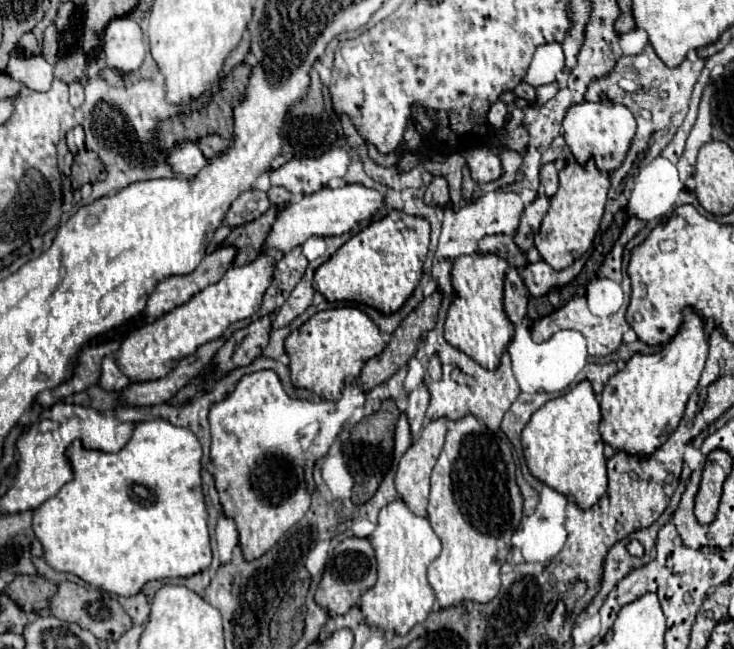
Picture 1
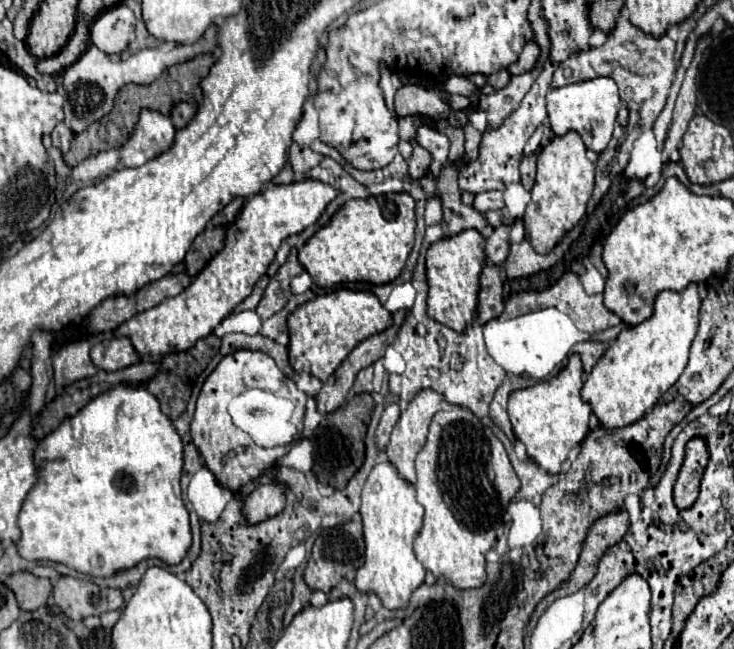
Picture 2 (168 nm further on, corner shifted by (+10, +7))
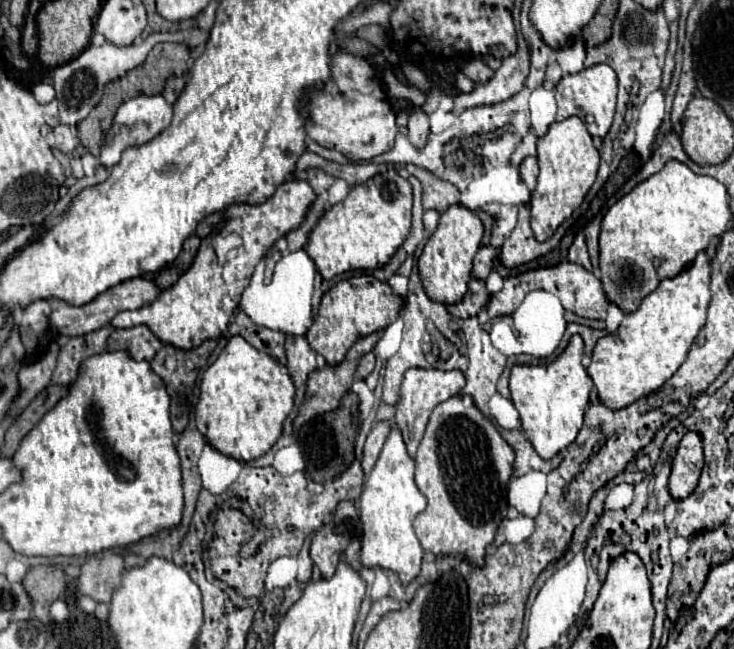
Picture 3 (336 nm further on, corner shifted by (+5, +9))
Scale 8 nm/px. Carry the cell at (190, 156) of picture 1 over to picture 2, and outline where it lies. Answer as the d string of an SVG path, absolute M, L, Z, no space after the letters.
M141 110L139 122L129 132L127 142L119 150L119 162L123 166L143 166L171 146L175 128L167 116L155 110Z

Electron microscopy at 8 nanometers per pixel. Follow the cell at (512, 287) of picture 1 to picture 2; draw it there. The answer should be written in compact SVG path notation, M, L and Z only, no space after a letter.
M485 266L479 276L479 300L475 324L485 324L503 312L503 280L497 266Z

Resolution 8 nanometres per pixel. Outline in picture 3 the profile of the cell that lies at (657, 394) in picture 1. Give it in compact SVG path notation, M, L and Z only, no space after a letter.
M700 252L690 270L676 278L666 278L648 294L636 312L624 316L620 328L598 340L588 376L592 378L600 402L610 410L620 410L656 392L682 366L688 350L706 322L710 302L710 260Z

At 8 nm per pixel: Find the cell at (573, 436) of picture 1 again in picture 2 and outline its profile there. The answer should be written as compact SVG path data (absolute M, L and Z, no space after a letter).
M571 354L569 356L569 362L567 366L543 380L543 382L537 382L535 386L529 386L529 388L521 388L521 390L513 390L509 394L509 418L511 418L511 424L513 424L513 432L515 436L527 446L527 454L547 472L551 474L559 474L561 470L561 462L567 460L569 452L573 446L581 444L583 438L587 436L589 432L589 414L591 414L591 408L589 404L581 398L581 386L583 386L583 366L581 366L581 358L579 354Z

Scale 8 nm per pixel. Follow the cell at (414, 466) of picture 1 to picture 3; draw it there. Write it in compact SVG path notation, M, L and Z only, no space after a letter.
M410 368L404 374L404 382L402 382L402 396L400 402L396 404L396 418L394 418L394 426L400 430L404 444L408 448L410 458L416 458L416 448L424 436L428 418L432 414L432 410L442 404L444 400L456 396L464 386L464 376L458 370L452 372L442 372L442 370L422 370L422 368Z

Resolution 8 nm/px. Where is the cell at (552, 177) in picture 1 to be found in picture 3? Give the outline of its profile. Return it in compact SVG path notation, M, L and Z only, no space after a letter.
M528 156L522 160L520 178L526 182L530 192L536 188L536 178L538 178L538 158L536 156Z

